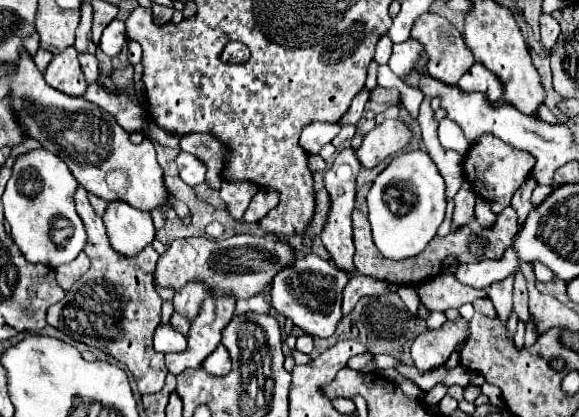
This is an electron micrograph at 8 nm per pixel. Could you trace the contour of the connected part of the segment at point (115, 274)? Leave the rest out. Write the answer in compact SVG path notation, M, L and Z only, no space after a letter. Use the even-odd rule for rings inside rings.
M83 187L77 189L75 203L87 231L87 243L83 251L91 259L91 269L65 293L65 297L57 305L49 309L47 323L61 329L75 341L95 345L101 351L107 351L127 365L141 393L157 393L163 387L163 379L167 375L163 359L165 355L153 349L153 331L159 325L159 309L163 303L155 291L151 275L157 265L159 253L151 245L147 245L135 257L123 257L109 245L105 223L101 217L95 215ZM121 301L123 302L119 305Z

